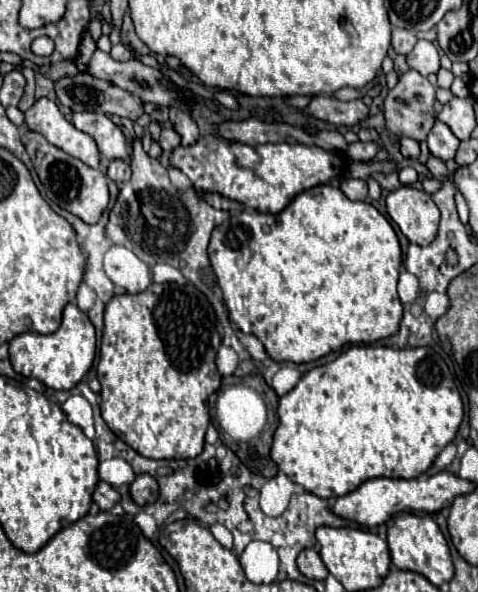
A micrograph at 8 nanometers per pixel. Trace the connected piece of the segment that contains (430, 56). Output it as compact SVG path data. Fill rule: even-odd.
M421 39L417 41L415 49L407 55L407 63L411 69L417 69L423 77L427 77L429 73L439 71L439 53L431 41Z

